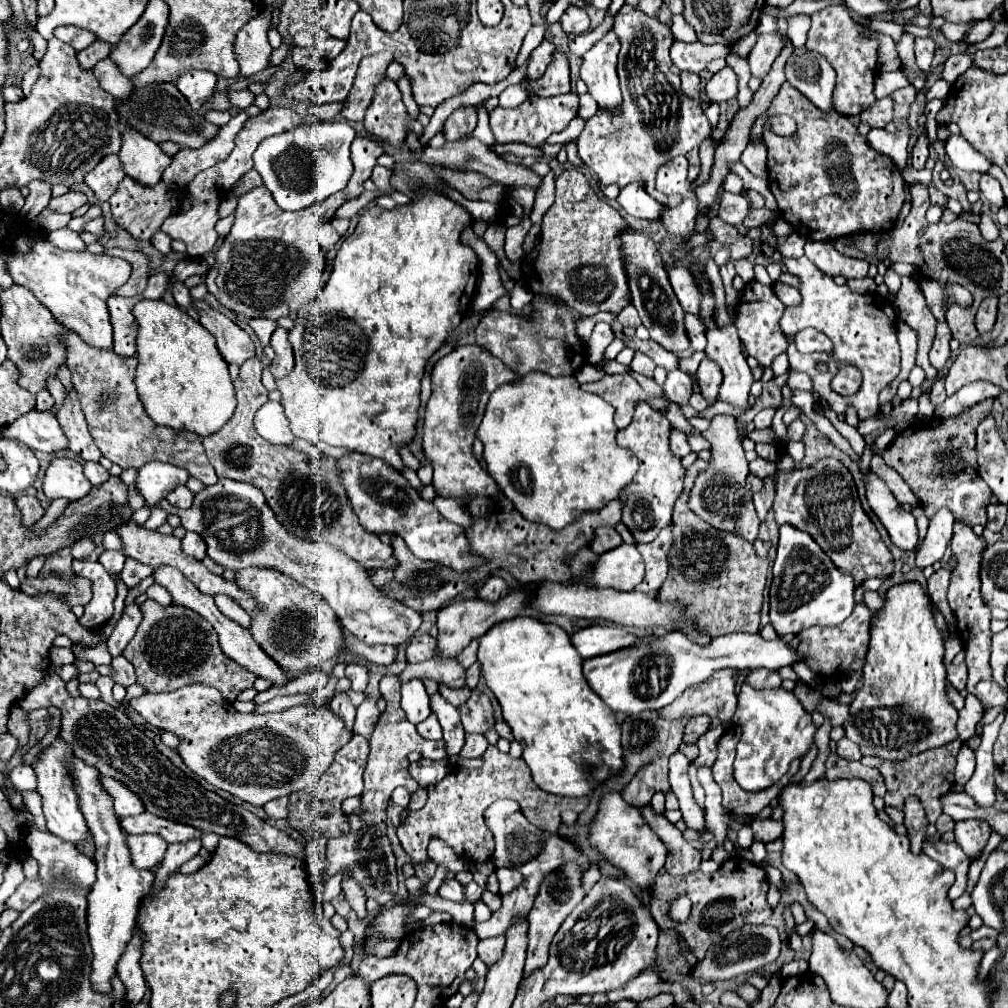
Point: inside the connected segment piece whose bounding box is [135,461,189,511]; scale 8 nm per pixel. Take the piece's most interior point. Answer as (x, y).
(155, 479)

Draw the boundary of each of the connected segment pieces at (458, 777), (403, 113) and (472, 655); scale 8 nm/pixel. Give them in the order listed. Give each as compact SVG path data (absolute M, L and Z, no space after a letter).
M489 745L481 755L483 765L479 769L459 767L459 771L447 773L445 779L429 787L429 799L423 809L411 811L409 819L397 827L397 837L407 855L417 863L425 865L427 845L431 839L445 841L457 855L465 855L467 863L485 863L493 857L495 841L489 829L485 829L483 811L497 799L513 799L519 803L529 823L547 833L557 833L561 825L561 813L571 809L581 813L589 805L589 797L561 797L545 793L531 777L531 769L521 759L513 759L509 753L501 753L495 745Z
M383 79L377 85L375 97L365 111L363 125L373 139L385 141L393 147L403 147L409 131L419 139L423 137L423 125L407 113L407 107L401 101L401 91L391 79Z
M473 639L457 657L455 657L465 669L469 669L477 661L477 639Z

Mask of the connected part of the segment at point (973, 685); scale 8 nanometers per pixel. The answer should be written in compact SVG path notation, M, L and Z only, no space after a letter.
M957 523L953 539L949 543L951 553L957 557L957 569L951 571L951 583L947 591L949 607L955 611L957 617L957 631L963 641L967 659L965 665L969 669L969 681L967 681L967 691L975 695L985 707L995 707L995 705L1005 705L1007 703L1007 693L993 681L991 667L989 667L989 655L991 655L991 609L985 607L979 595L979 561L981 561L981 551L985 549L985 541L977 537L969 525Z

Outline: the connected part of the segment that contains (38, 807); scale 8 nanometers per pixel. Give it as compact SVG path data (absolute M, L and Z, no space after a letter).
M23 791L21 792L21 795L23 797L23 804L30 810L35 818L33 825L39 829L43 829L43 831L47 831L46 820L44 820L42 801L41 797L39 797L39 793L37 793L37 791L33 791L33 793Z

